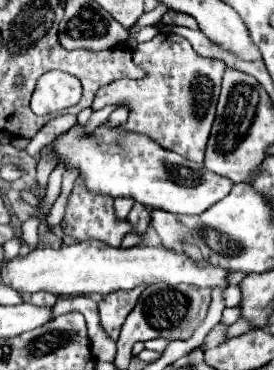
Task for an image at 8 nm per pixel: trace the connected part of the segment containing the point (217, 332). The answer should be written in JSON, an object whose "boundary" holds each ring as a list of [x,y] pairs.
{"boundary":[[[218,324],[208,336],[206,336],[206,340],[202,342],[202,346],[200,346],[200,350],[208,350],[208,348],[212,348],[212,346],[218,346],[218,344],[222,344],[222,340],[224,340],[224,330],[226,330],[226,326],[222,326],[222,324]]]}

